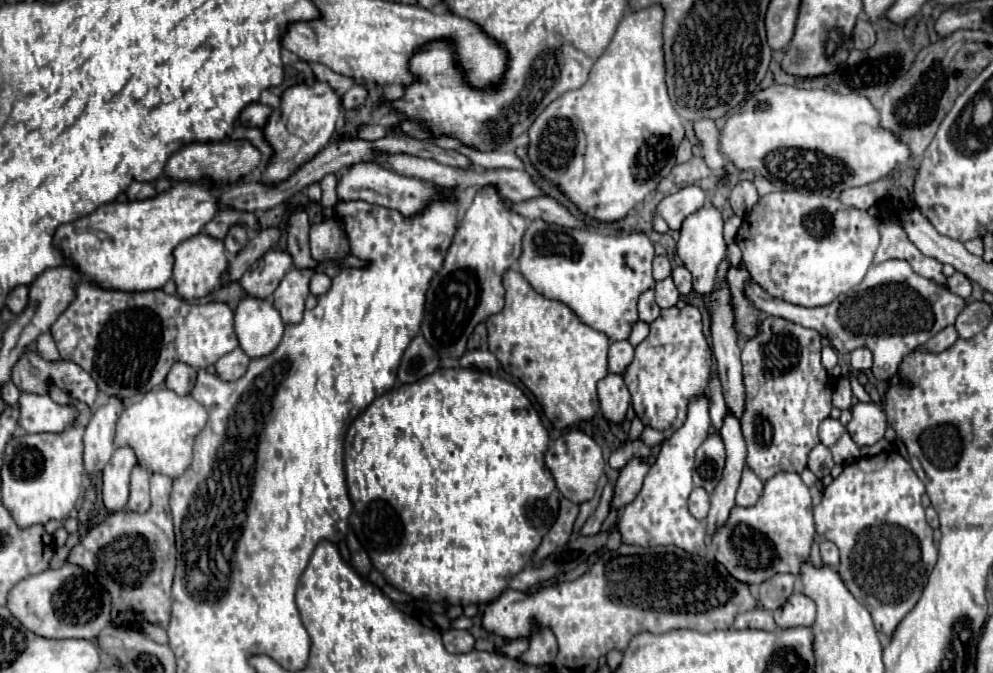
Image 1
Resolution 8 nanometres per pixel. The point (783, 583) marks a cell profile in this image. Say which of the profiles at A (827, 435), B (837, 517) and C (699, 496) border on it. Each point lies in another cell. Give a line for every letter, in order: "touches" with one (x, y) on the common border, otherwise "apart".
A: apart
B: apart
C: apart

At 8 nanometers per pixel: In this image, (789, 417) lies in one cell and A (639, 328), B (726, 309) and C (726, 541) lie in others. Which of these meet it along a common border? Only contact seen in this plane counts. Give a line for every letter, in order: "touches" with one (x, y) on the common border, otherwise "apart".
A: apart
B: touches (742, 379)
C: touches (782, 471)

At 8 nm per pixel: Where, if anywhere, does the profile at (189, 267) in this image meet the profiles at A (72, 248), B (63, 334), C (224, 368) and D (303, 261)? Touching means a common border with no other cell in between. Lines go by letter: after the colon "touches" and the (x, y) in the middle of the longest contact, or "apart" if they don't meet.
A: touches (175, 247)
B: touches (181, 297)
C: apart
D: apart

